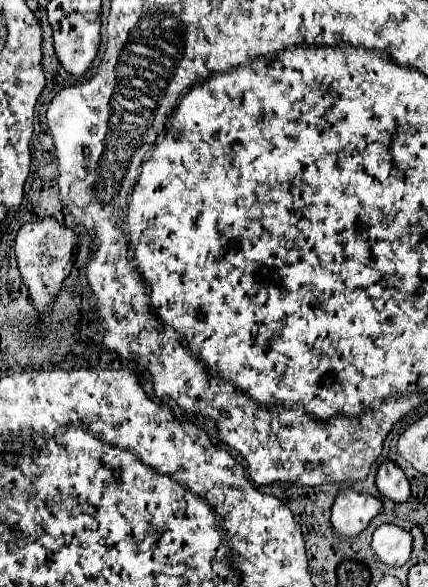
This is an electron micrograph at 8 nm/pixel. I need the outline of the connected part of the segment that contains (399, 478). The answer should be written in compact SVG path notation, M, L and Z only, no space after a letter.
M382 462L376 476L376 486L382 496L392 498L394 502L406 502L410 498L410 484L406 474L394 462Z

